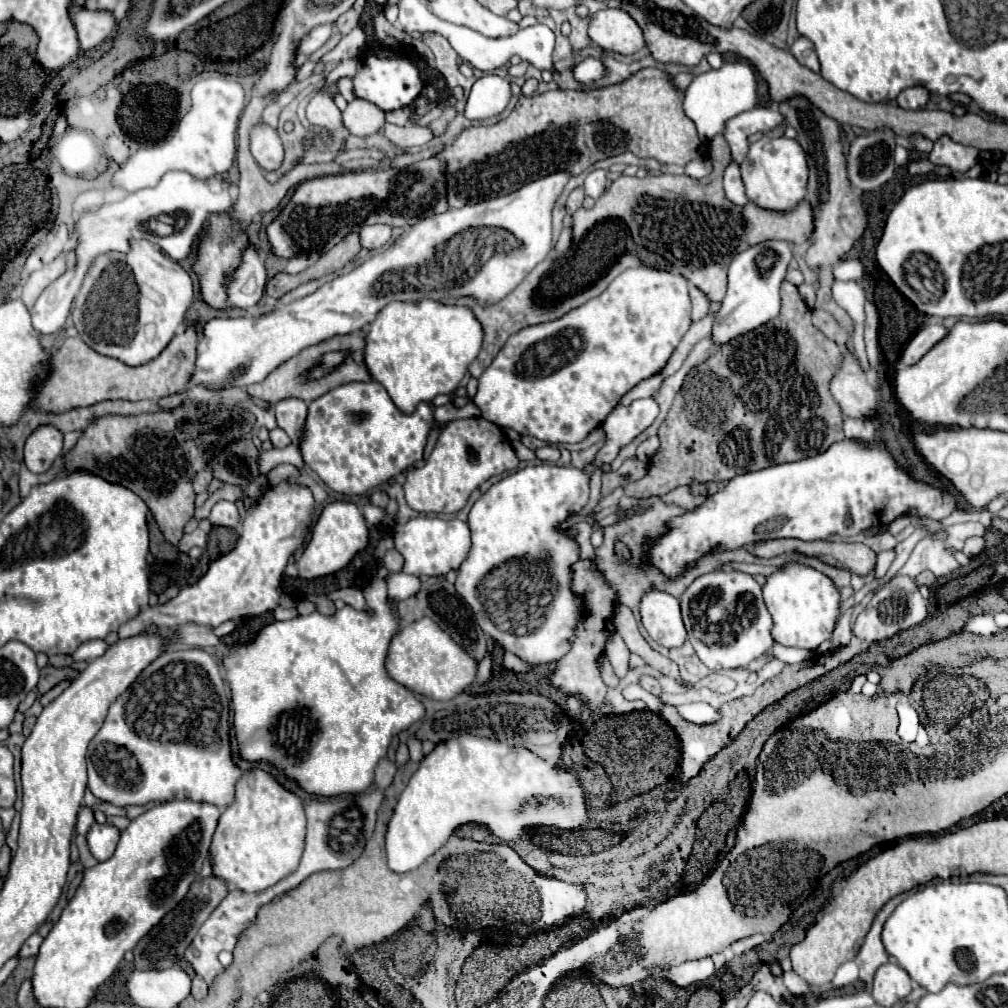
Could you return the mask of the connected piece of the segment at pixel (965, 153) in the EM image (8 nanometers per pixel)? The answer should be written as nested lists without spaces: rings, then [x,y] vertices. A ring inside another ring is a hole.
[[[947,137],[935,141],[933,151],[929,153],[929,161],[933,165],[943,165],[953,171],[955,177],[959,177],[963,171],[973,167],[977,163],[979,151],[975,147],[965,147],[961,143],[955,143]]]

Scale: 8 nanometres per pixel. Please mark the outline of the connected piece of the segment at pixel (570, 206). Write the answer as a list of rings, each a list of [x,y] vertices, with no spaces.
[[[577,187],[577,189],[573,189],[571,191],[571,195],[569,195],[569,199],[567,199],[567,213],[575,213],[579,207],[581,207],[581,203],[583,203],[583,189],[581,187]]]

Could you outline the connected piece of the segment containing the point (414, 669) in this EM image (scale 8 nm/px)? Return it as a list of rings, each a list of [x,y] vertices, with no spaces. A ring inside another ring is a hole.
[[[419,619],[415,623],[405,625],[389,645],[387,655],[387,671],[405,687],[411,687],[415,693],[437,699],[437,701],[451,701],[459,693],[463,693],[469,685],[477,679],[479,661],[473,659],[459,643],[453,641],[433,619]]]

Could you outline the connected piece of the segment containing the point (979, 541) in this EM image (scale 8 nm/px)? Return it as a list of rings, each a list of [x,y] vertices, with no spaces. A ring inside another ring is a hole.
[[[971,537],[965,541],[965,555],[967,557],[977,557],[981,551],[983,551],[985,543],[983,543],[983,537]]]

